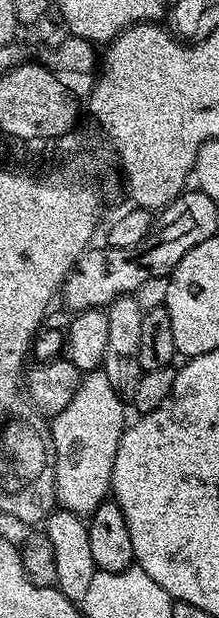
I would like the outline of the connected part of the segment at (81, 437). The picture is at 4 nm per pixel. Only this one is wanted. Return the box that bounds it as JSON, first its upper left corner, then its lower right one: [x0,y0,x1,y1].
[50,369,128,519]

